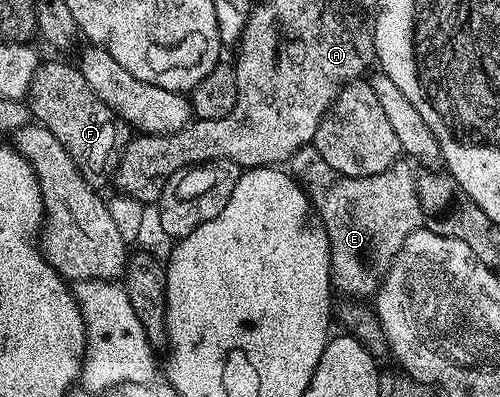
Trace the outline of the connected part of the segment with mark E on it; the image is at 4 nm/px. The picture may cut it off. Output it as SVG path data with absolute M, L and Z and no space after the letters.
M312 146L301 148L295 156L290 157L288 161L288 171L295 180L301 184L302 189L306 191L310 198L311 205L315 212L322 220L322 225L326 227L328 234L328 242L330 243L330 271L333 276L332 284L335 289L338 288L342 292L347 292L350 298L370 298L381 288L383 280L386 279L386 272L392 266L392 262L396 258L396 254L400 254L400 246L404 246L404 242L408 238L408 234L412 234L416 229L423 227L424 213L420 206L420 198L418 197L418 182L416 179L415 169L410 169L403 162L395 163L393 168L389 168L386 172L380 174L372 174L371 176L345 176L336 170L332 170L332 166L328 166L328 162L324 162L324 158L320 158L320 154Z

